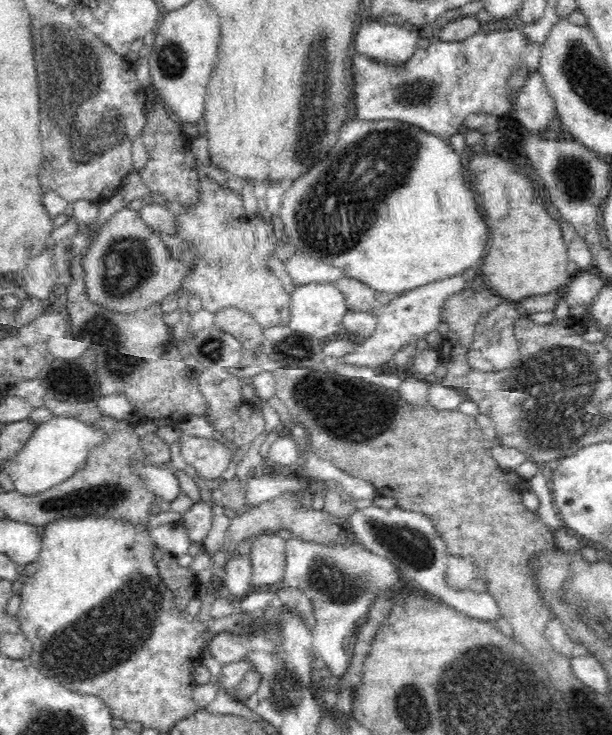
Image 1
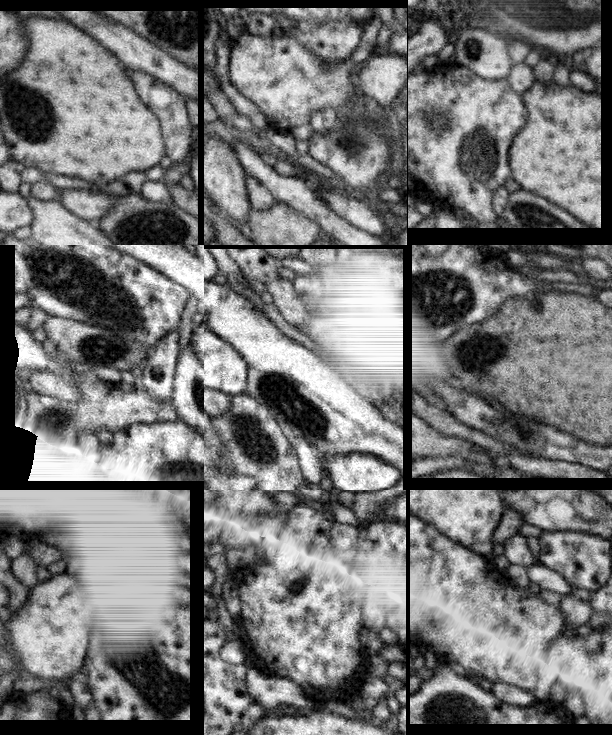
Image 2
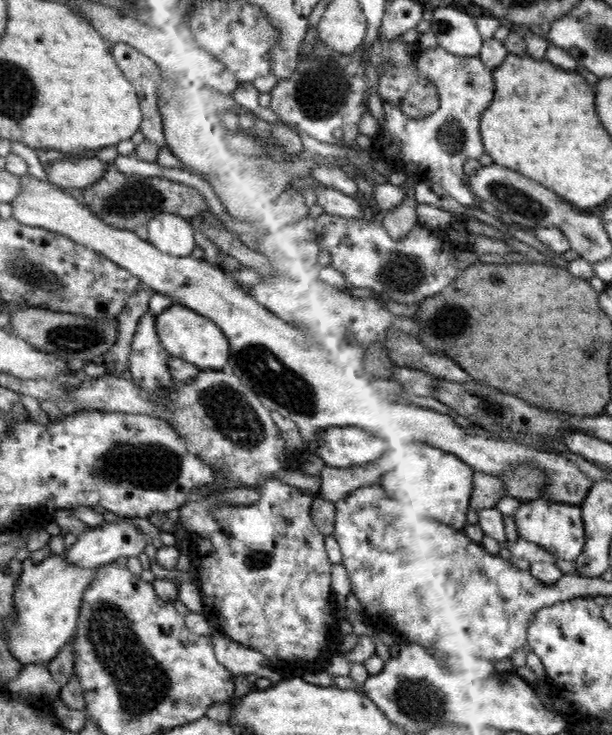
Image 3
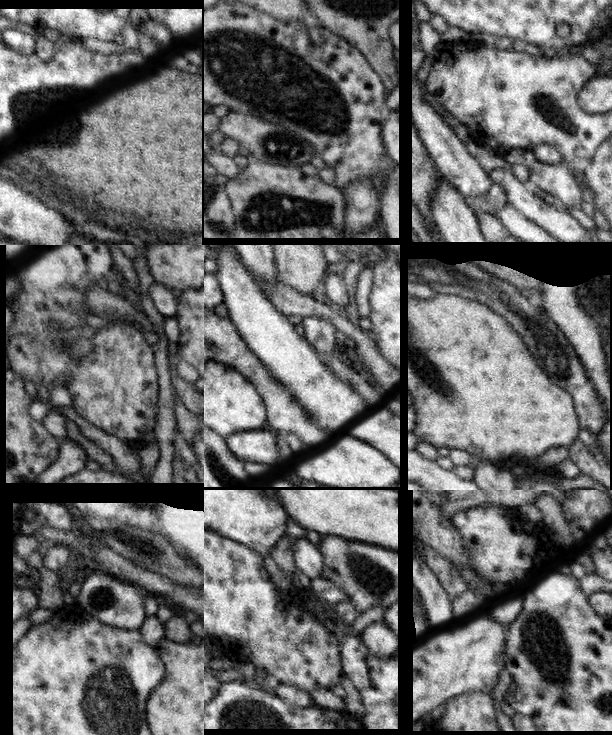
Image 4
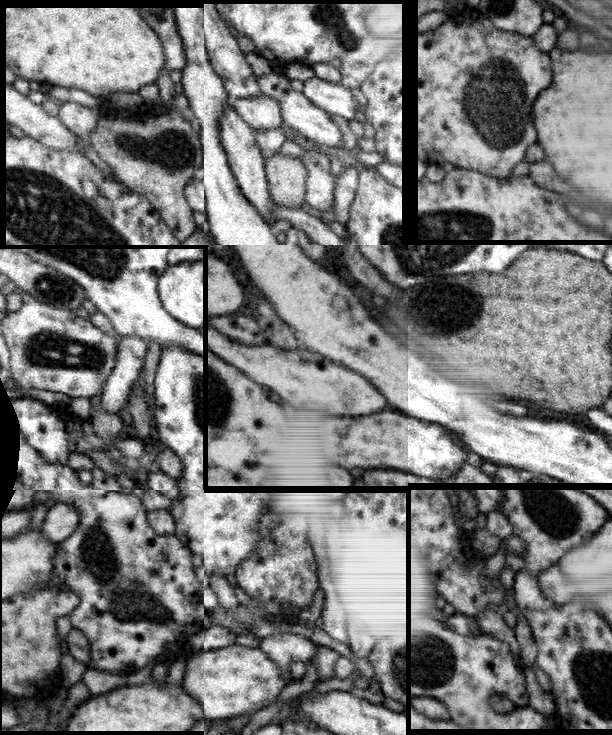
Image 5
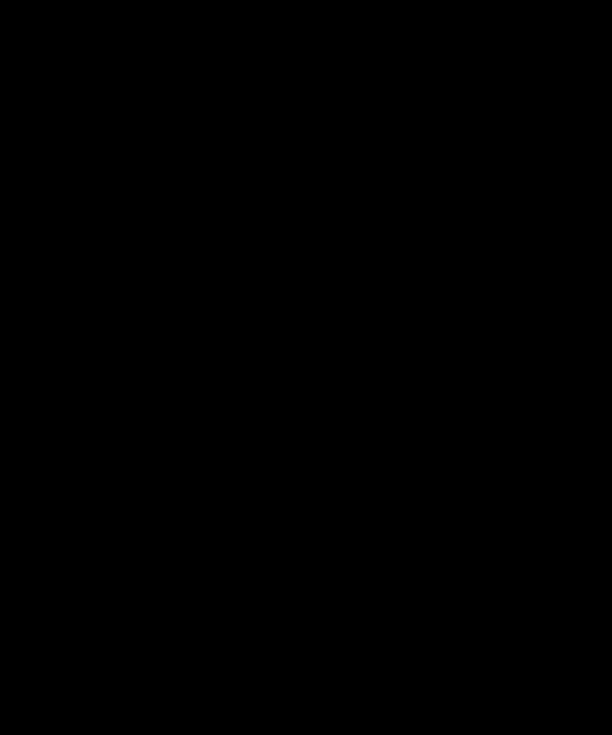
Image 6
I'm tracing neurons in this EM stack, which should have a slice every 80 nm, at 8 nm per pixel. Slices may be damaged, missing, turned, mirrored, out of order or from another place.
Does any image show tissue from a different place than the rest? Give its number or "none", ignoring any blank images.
1

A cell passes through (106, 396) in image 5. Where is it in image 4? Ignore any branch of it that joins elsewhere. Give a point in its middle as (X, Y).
(361, 205)

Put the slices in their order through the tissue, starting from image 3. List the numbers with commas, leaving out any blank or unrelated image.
3, 2, 4, 5

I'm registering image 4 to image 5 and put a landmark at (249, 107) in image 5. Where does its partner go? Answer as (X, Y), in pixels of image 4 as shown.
(473, 199)

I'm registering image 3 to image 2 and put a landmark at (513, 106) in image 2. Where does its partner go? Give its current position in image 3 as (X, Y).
(485, 84)

